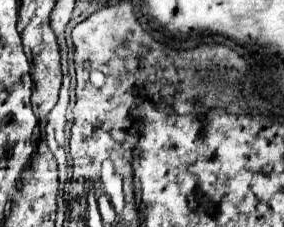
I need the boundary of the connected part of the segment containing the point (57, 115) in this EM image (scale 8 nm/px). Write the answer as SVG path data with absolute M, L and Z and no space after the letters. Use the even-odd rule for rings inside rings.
M63 74L63 86L59 94L57 106L49 112L47 126L45 126L45 138L51 148L51 152L57 158L57 164L67 166L67 156L65 156L65 124L67 124L67 108L69 108L69 80L65 80Z

